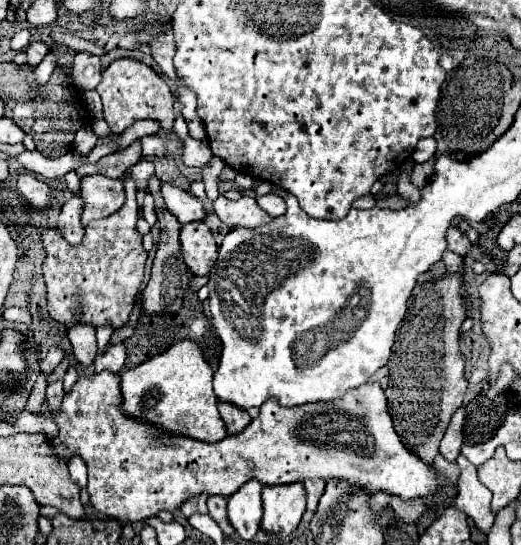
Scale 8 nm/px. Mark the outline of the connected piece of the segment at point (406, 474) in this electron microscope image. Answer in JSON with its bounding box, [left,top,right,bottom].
[35,370,455,522]

